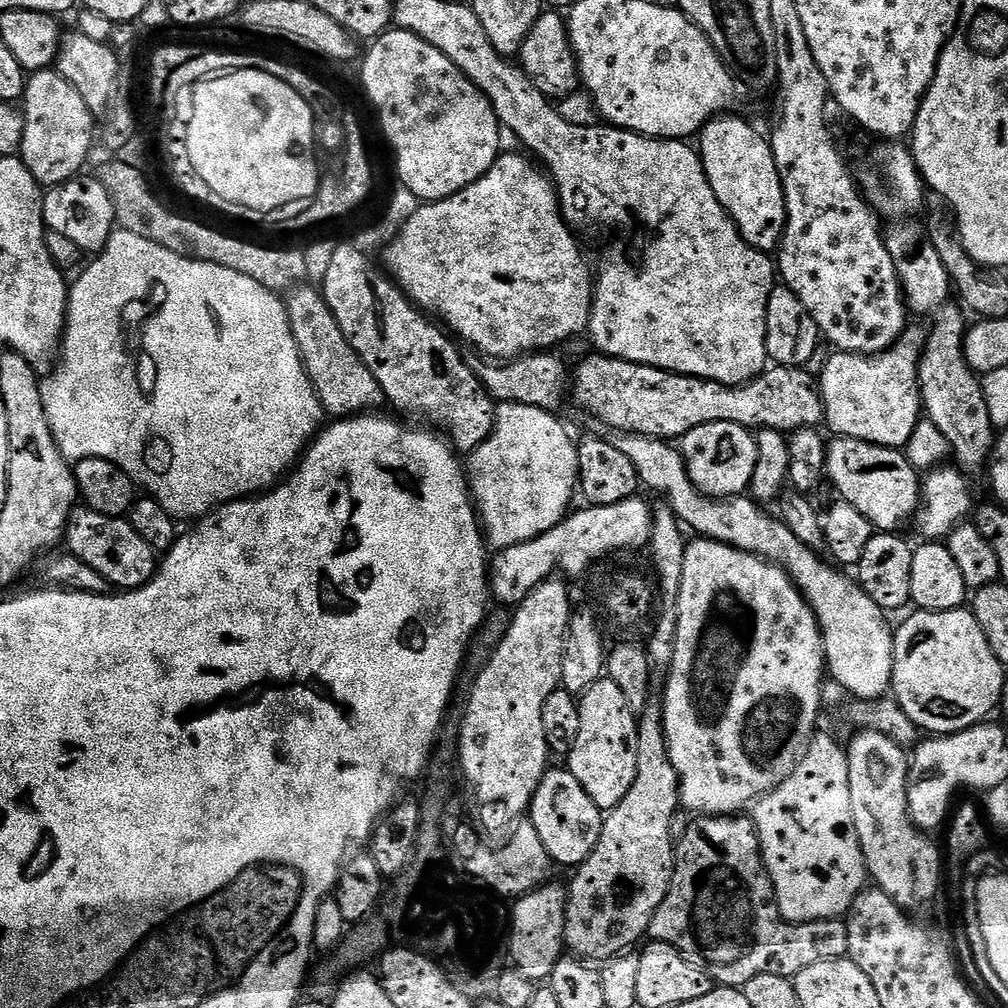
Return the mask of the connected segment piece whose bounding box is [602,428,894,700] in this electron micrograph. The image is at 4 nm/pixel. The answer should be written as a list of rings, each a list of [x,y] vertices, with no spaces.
[[[608,428],[602,438],[610,442],[614,450],[622,450],[622,454],[626,454],[630,462],[634,462],[634,470],[639,474],[640,483],[645,489],[648,487],[652,492],[662,492],[665,495],[667,504],[672,507],[677,520],[685,529],[693,528],[697,537],[717,540],[719,544],[728,544],[732,548],[739,549],[740,552],[754,552],[764,557],[765,560],[779,564],[788,573],[788,577],[796,583],[797,588],[816,614],[816,620],[819,621],[820,629],[824,634],[827,671],[835,683],[844,687],[845,693],[856,700],[879,700],[891,689],[892,667],[894,666],[893,625],[888,625],[889,617],[878,606],[878,602],[874,602],[874,598],[870,598],[870,594],[866,594],[853,577],[851,580],[844,573],[847,571],[841,570],[835,563],[827,564],[820,557],[821,553],[817,549],[803,544],[794,534],[794,530],[790,530],[790,526],[786,526],[779,515],[772,513],[771,516],[764,509],[767,507],[761,506],[751,495],[717,498],[699,492],[692,485],[692,479],[688,477],[688,462],[684,459],[683,451],[669,441],[658,436],[643,436],[637,432],[619,432],[617,428]]]

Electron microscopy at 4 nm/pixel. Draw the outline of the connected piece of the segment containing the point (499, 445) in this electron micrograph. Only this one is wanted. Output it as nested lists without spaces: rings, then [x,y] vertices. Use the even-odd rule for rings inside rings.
[[[501,403],[492,433],[467,457],[472,498],[493,549],[546,534],[573,507],[572,495],[578,492],[578,444],[558,417],[538,406]]]

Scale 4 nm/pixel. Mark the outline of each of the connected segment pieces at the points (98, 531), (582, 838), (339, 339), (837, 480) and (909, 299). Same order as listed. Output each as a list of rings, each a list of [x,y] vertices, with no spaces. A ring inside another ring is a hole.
[[[87,506],[77,507],[72,515],[69,516],[66,548],[73,556],[76,556],[82,562],[86,562],[86,566],[94,566],[108,580],[109,585],[115,586],[120,590],[131,590],[147,584],[155,576],[158,567],[156,549],[150,546],[150,542],[146,542],[146,538],[142,538],[142,534],[138,534],[138,530],[134,530],[134,526],[129,520],[123,516],[98,514]]]
[[[549,767],[532,799],[530,823],[538,830],[538,838],[542,838],[542,846],[550,854],[557,865],[572,864],[578,866],[598,846],[598,838],[602,834],[604,816],[601,808],[582,790],[582,782],[574,778],[567,767]]]
[[[297,286],[287,293],[288,321],[294,342],[298,342],[306,374],[325,413],[332,418],[351,418],[383,409],[380,407],[385,407],[386,401],[378,378],[370,374],[366,362],[362,362],[354,346],[350,346],[346,334],[342,334],[338,318],[334,318],[323,291],[319,287],[304,287],[308,286]]]
[[[853,437],[833,439],[826,448],[826,476],[836,487],[836,496],[850,502],[870,518],[873,529],[901,531],[904,523],[915,517],[922,499],[922,476],[899,448],[871,444]],[[832,441],[833,444],[832,444]]]
[[[911,220],[897,223],[900,225],[892,233],[889,231],[885,240],[900,274],[900,284],[909,309],[920,315],[917,317],[929,316],[932,319],[928,319],[929,340],[919,367],[923,411],[941,436],[946,438],[951,459],[956,459],[953,460],[955,467],[965,476],[975,478],[983,468],[985,471],[989,467],[998,428],[990,418],[990,406],[986,402],[981,377],[964,360],[965,309],[956,300],[957,305],[952,301],[954,287],[951,276],[938,256],[938,250],[931,244],[925,225]]]

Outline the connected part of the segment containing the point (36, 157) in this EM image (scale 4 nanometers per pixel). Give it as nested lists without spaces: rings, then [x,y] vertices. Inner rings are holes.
[[[45,70],[34,72],[27,77],[24,85],[24,95],[22,97],[22,119],[24,122],[24,137],[20,143],[18,153],[23,160],[26,170],[34,174],[36,183],[41,186],[55,186],[65,184],[67,180],[75,180],[81,175],[84,163],[88,160],[88,155],[92,152],[92,140],[94,144],[94,128],[92,132],[92,121],[94,115],[82,102],[82,96],[66,78],[62,78],[59,71]]]

